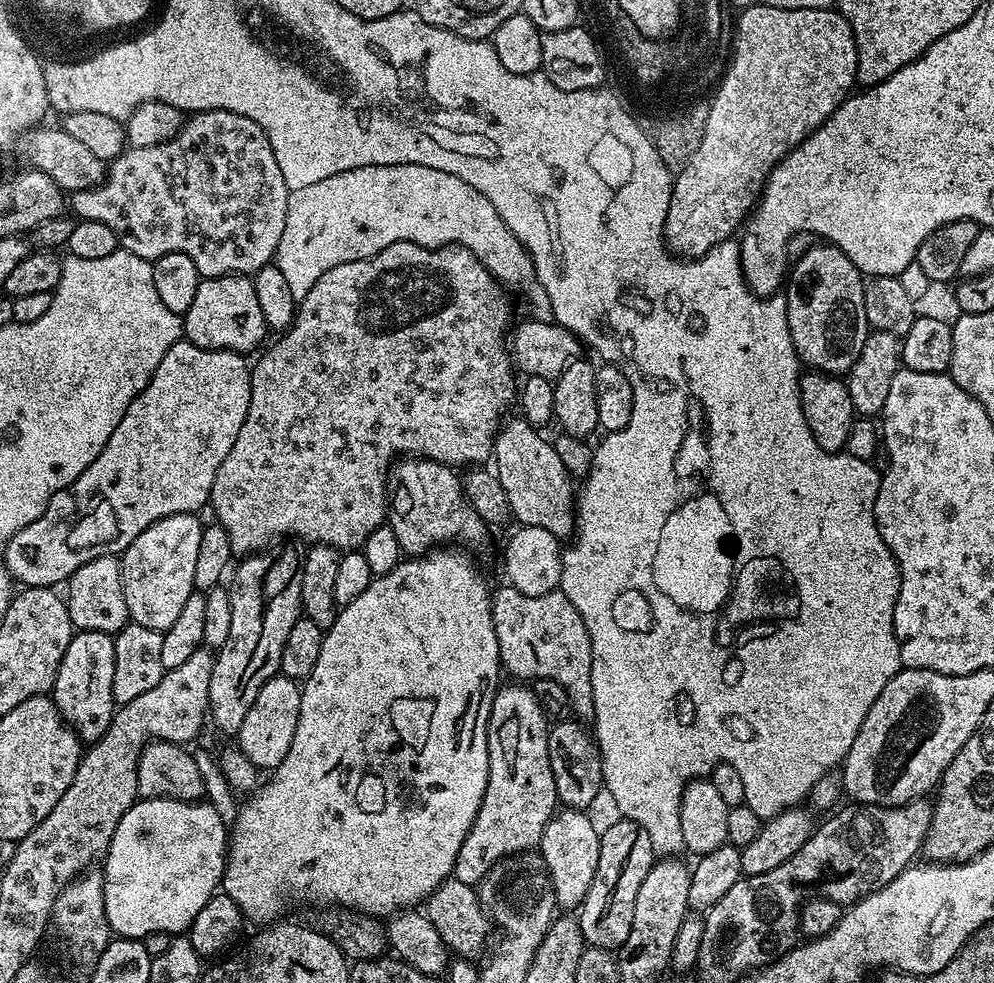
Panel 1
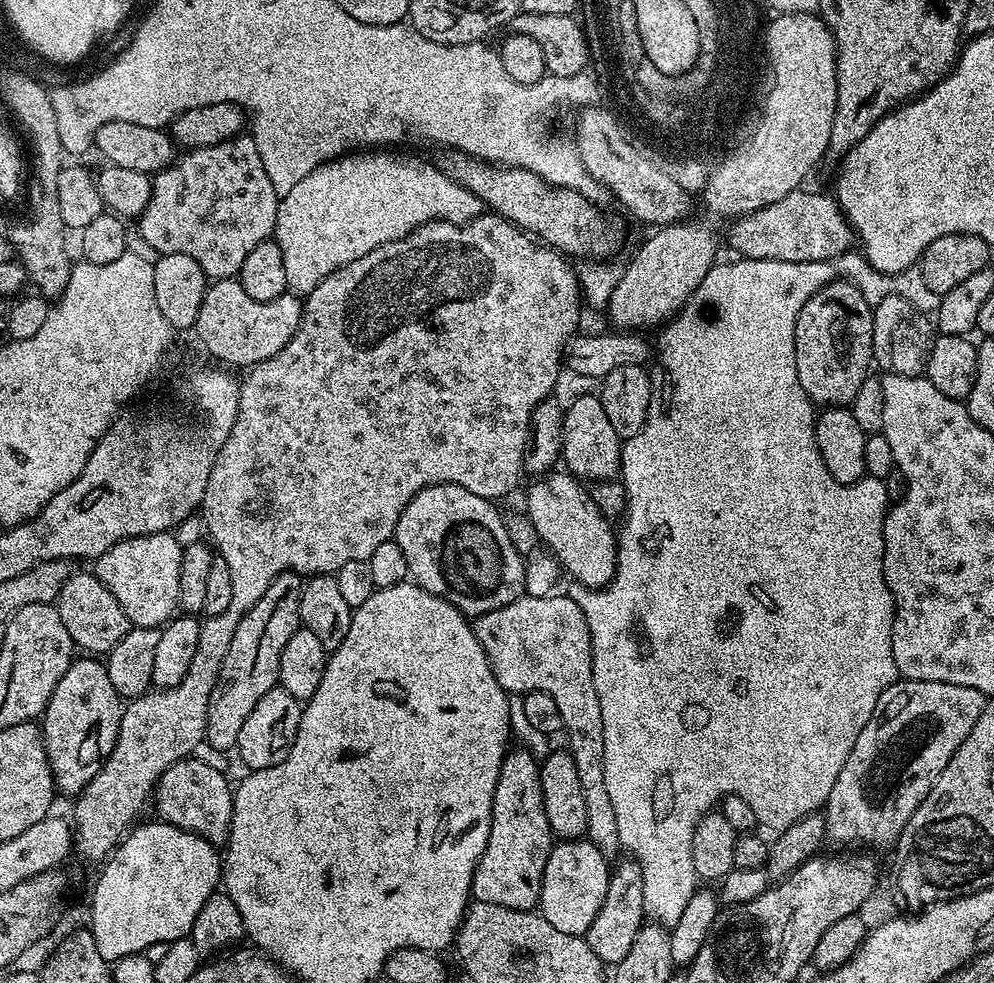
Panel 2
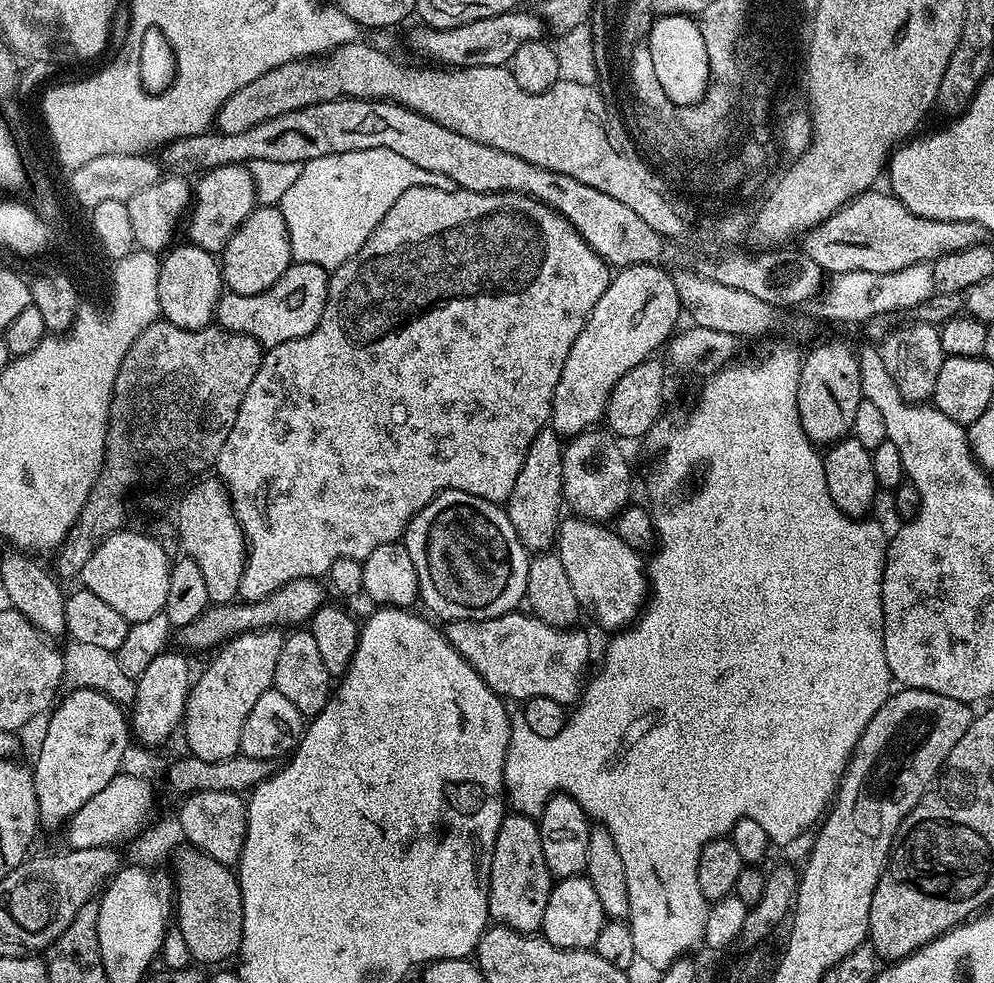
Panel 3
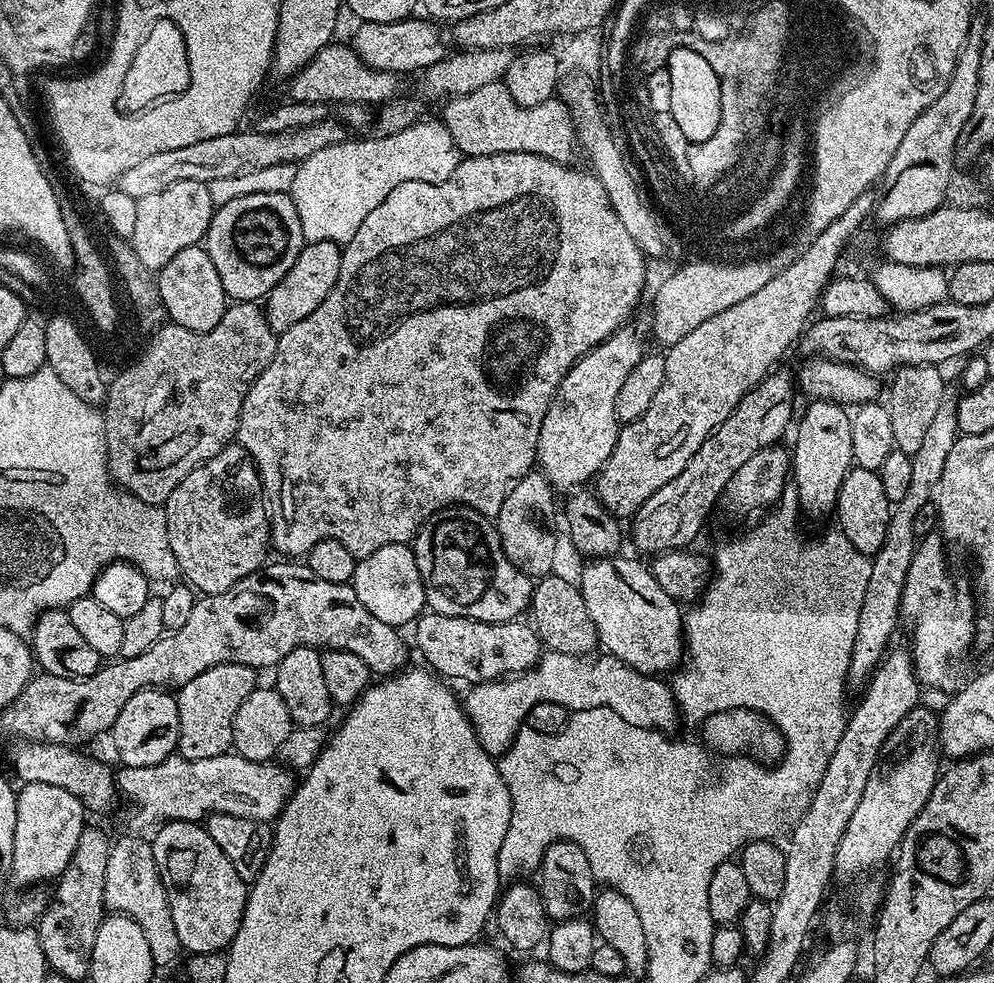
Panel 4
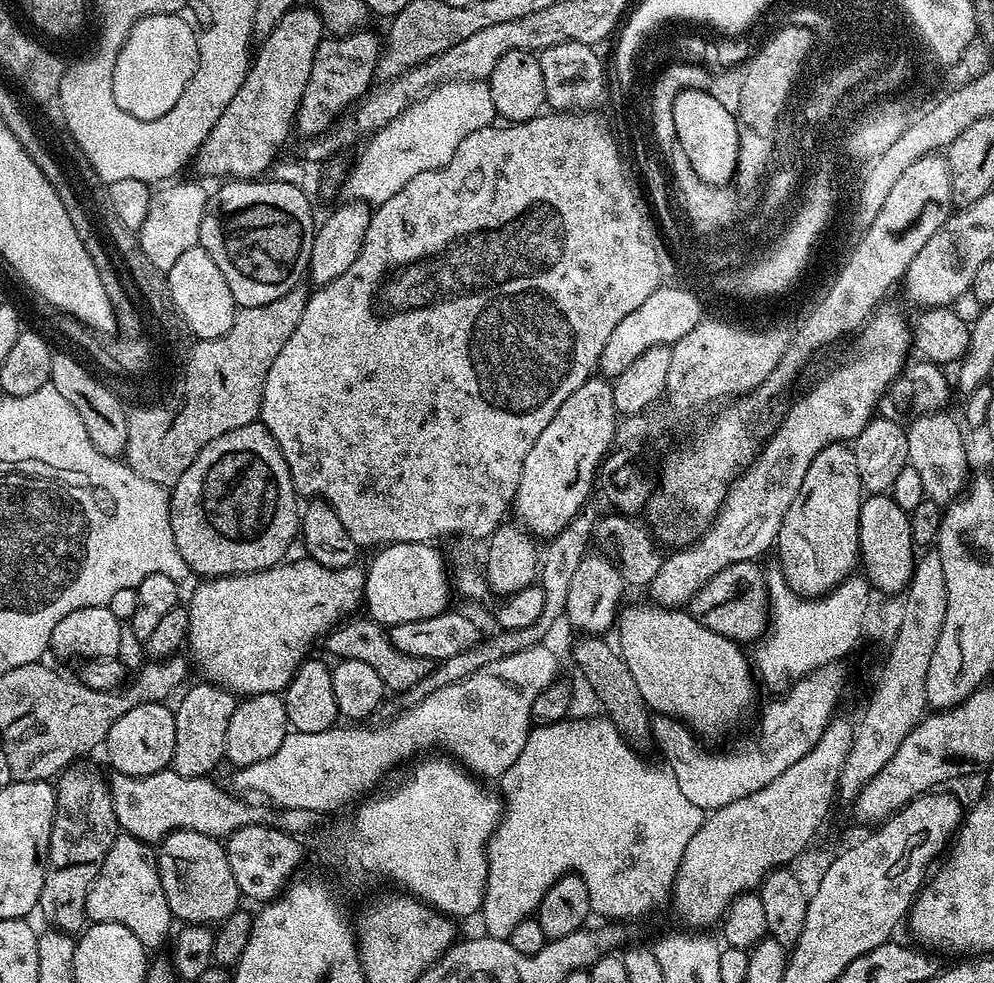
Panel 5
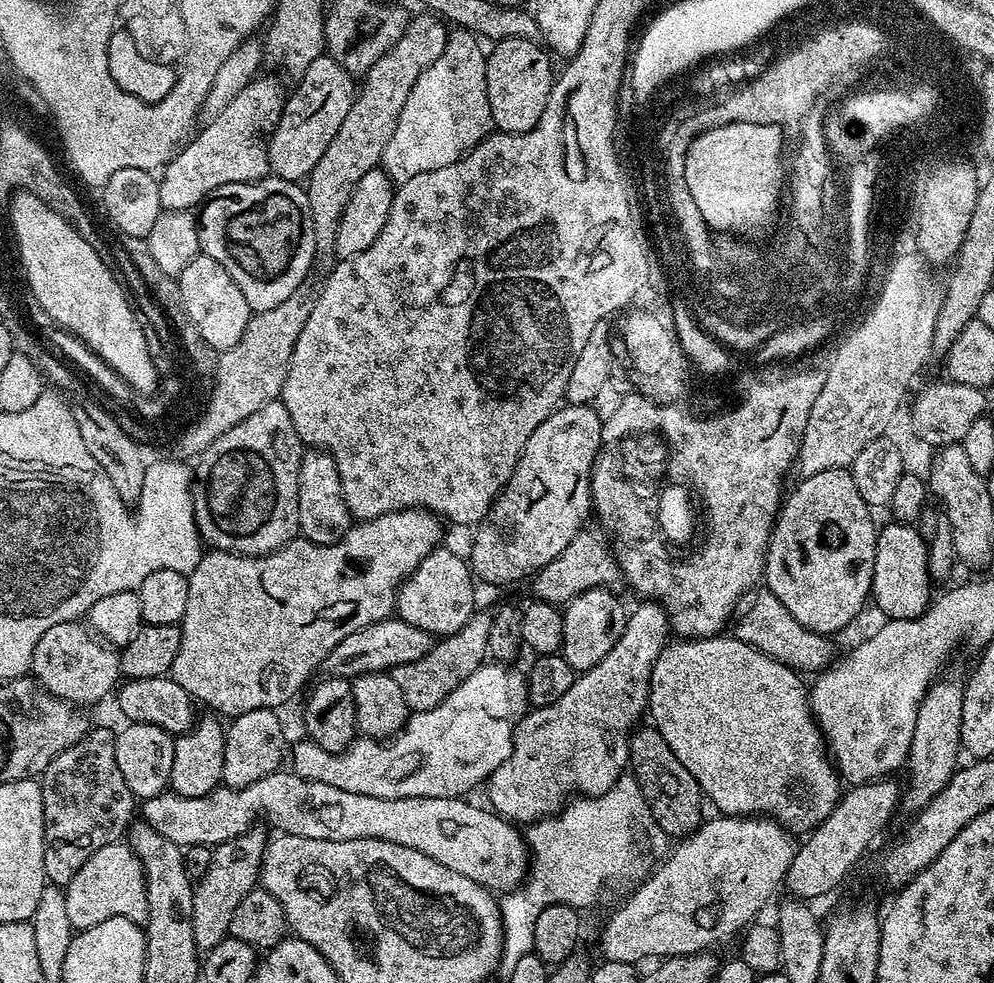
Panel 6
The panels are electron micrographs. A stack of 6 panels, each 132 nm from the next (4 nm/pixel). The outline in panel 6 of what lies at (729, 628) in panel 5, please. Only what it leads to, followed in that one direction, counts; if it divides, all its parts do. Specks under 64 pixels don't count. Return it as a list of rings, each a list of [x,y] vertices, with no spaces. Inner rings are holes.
[[[760,591],[751,597],[752,601],[747,601],[748,609],[735,617],[734,635],[737,640],[754,646],[754,650],[765,652],[767,656],[782,662],[787,668],[799,670],[801,673],[819,674],[837,659],[838,651],[836,652],[829,637],[806,630],[806,626],[802,626],[802,622],[798,622],[798,618],[794,618],[794,614],[790,614],[790,610],[786,610],[786,606],[782,606],[782,602],[778,602],[778,598],[774,598],[772,592]]]

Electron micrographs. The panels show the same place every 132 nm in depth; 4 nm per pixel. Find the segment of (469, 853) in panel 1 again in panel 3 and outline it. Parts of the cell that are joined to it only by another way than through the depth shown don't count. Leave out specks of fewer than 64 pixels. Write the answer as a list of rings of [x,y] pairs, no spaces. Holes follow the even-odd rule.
[[[505,815],[490,862],[489,917],[497,925],[513,928],[515,932],[539,933],[553,883],[552,871],[546,866],[546,857],[542,854],[542,838],[537,821],[531,816]]]

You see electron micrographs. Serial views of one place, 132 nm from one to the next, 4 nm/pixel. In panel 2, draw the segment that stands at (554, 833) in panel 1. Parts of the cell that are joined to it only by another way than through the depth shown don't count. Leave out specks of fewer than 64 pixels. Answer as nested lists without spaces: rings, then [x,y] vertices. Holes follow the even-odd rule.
[[[587,838],[578,840],[560,840],[546,858],[546,870],[542,874],[542,890],[540,891],[540,902],[538,911],[541,916],[550,922],[562,934],[574,934],[575,936],[587,937],[590,930],[590,922],[602,910],[602,902],[606,902],[606,890],[608,889],[608,878],[610,875],[610,860],[598,850]]]

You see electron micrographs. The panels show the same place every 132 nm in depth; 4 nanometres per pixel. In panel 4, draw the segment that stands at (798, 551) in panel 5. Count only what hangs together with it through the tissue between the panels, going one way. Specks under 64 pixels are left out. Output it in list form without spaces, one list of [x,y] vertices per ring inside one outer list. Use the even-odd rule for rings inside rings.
[[[812,400],[804,413],[799,413],[796,428],[796,441],[790,444],[790,459],[792,462],[791,479],[794,481],[794,491],[799,507],[810,516],[831,517],[836,511],[836,499],[842,490],[842,482],[846,482],[846,474],[854,467],[852,455],[854,442],[850,438],[849,409],[843,404],[833,404],[831,400]]]

